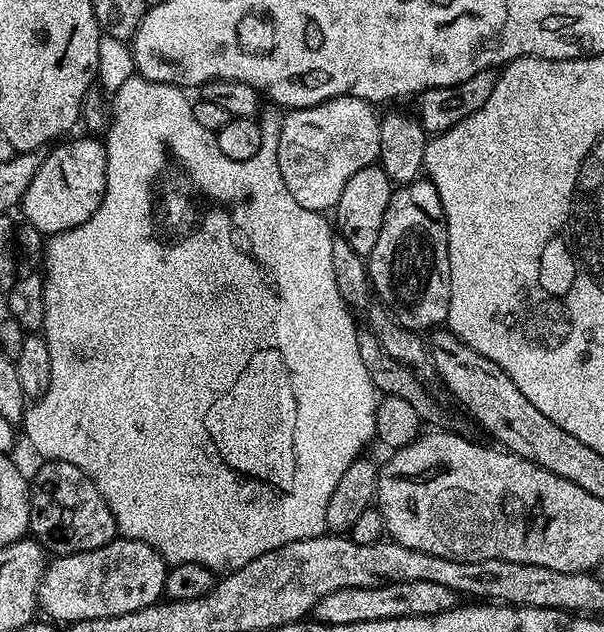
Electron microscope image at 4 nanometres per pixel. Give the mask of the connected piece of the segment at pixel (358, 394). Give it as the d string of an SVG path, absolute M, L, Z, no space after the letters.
M130 74L130 76L129 76L129 77L127 77L127 78L126 78L126 80L125 80L125 81L123 81L123 82L122 82L122 84L121 84L121 85L119 85L119 86L118 86L118 88L117 88L117 93L115 93L115 94L114 94L114 96L113 96L113 100L112 100L112 99L111 99L111 119L110 119L110 122L109 122L109 126L108 126L108 129L107 129L107 131L106 131L106 132L105 132L105 133L104 133L104 136L103 136L103 143L104 143L104 145L105 145L105 153L106 153L106 154L107 154L107 182L106 182L106 183L105 183L105 193L104 193L104 194L103 194L103 198L102 198L102 199L101 199L101 205L100 205L100 206L99 206L99 210L95 210L95 214L91 214L91 218L87 218L87 222L83 222L83 223L82 223L82 224L80 224L80 225L79 225L79 226L75 226L75 227L74 227L74 228L72 228L72 229L71 229L71 230L63 230L63 231L62 231L62 232L59 232L59 233L56 233L56 234L53 234L53 235L50 235L50 236L49 236L49 237L48 237L48 240L47 240L47 243L46 243L46 244L45 244L45 245L44 245L44 248L43 248L43 257L44 257L44 256L45 256L45 272L44 272L44 271L43 271L43 279L44 279L44 281L45 281L45 286L46 286L46 289L47 289L47 291L46 291L46 292L45 292L45 293L44 293L44 294L43 294L43 302L44 302L44 303L45 303L45 326L44 326L44 329L43 329L43 335L44 335L44 337L45 337L45 341L46 341L46 342L47 342L47 350L48 350L48 351L49 351L49 353L50 353L50 354L51 354L51 382L50 382L50 383L49 383L49 385L48 385L48 386L47 386L47 390L46 390L46 391L45 391L45 392L44 392L44 394L42 394L42 396L38 396L38 397L36 397L36 399L34 399L34 400L33 400L33 401L32 401L32 403L30 403L30 404L29 404L29 405L28 405L28 407L26 407L26 410L25 410L25 418L24 418L24 421L23 421L23 429L24 429L24 428L25 428L25 436L26 436L26 438L27 438L27 439L29 439L29 444L30 444L30 446L31 446L31 447L33 447L33 448L34 448L34 450L35 450L35 451L37 451L37 452L38 452L38 454L39 454L39 455L41 455L41 456L42 456L42 457L41 457L41 458L40 458L40 459L41 459L41 460L42 460L42 461L45 461L45 462L48 462L48 461L50 461L50 460L58 460L58 461L59 461L59 462L71 462L71 463L73 463L73 464L74 464L74 465L75 465L75 466L79 466L79 470L83 470L83 474L87 474L87 475L88 475L88 476L93 476L93 475L94 475L94 474L98 474L98 473L97 473L97 472L113 472L113 496L112 496L112 492L111 492L111 503L110 503L110 506L109 506L109 509L110 509L110 510L111 510L111 514L112 514L112 515L113 515L113 517L114 517L114 518L115 518L115 522L116 522L116 523L117 523L117 530L118 530L118 533L120 533L120 535L121 535L121 536L122 536L122 537L124 537L124 539L127 539L127 540L138 540L138 541L139 541L139 542L147 542L147 546L151 546L151 547L152 547L152 548L154 548L154 549L155 549L155 551L157 551L157 553L158 553L158 554L159 554L159 555L161 555L161 557L163 557L163 558L164 558L164 559L165 559L165 563L166 563L166 565L169 565L169 566L172 566L172 565L174 565L174 564L182 564L182 563L183 563L183 562L195 562L195 563L196 563L196 564L198 564L198 565L199 565L199 566L207 566L207 567L208 567L208 568L210 568L210 569L211 569L211 570L212 570L212 572L213 572L213 573L215 573L215 574L228 574L228 573L230 573L230 572L234 572L234 571L235 571L235 570L239 570L239 569L240 569L240 568L241 568L241 565L242 565L242 564L246 564L246 563L247 563L247 562L251 562L251 561L252 561L252 560L254 560L254 559L255 559L255 558L259 558L259 554L267 554L267 553L268 553L268 552L270 552L270 551L271 551L271 550L279 550L279 546L287 546L287 542L299 542L299 541L300 541L300 540L302 540L302 539L303 539L303 538L315 538L315 537L316 537L316 536L323 536L323 535L326 535L326 532L327 532L327 529L326 529L326 527L325 527L325 519L326 519L326 518L327 518L327 502L331 502L331 493L332 493L332 492L333 492L333 491L335 491L335 486L339 486L339 478L343 478L343 474L347 474L347 466L351 466L351 462L355 462L355 461L356 461L356 460L357 460L357 459L359 459L359 457L360 457L360 456L361 456L361 455L362 455L362 453L364 453L364 452L361 452L361 451L363 451L363 450L364 450L364 448L365 448L365 443L367 443L367 442L368 442L368 440L369 440L369 439L370 439L370 440L371 440L371 441L372 441L372 440L373 440L373 439L374 439L374 436L375 436L375 429L374 429L374 427L373 427L373 414L374 414L374 409L373 409L373 408L372 408L372 407L371 407L371 400L370 400L370 404L369 404L369 392L370 392L370 393L371 393L371 385L370 385L370 383L369 383L369 375L368 375L368 374L367 374L367 366L363 366L363 358L359 358L359 346L358 346L358 345L357 345L357 333L358 333L358 329L357 329L357 328L356 328L356 327L354 327L354 328L353 328L353 316L354 316L354 313L353 313L353 312L352 312L352 311L351 311L351 309L350 309L350 307L349 307L349 305L347 305L347 304L345 304L345 303L344 303L344 302L343 302L343 298L339 298L339 286L335 286L335 270L331 270L331 242L332 242L332 241L333 241L333 238L334 238L334 235L335 235L335 232L334 232L334 229L333 229L333 228L332 228L332 227L331 227L331 224L330 224L330 221L329 221L329 224L328 224L328 222L327 222L327 221L325 221L325 219L326 219L326 217L325 217L325 216L324 216L324 215L322 215L322 213L320 213L320 212L312 212L312 211L311 211L311 210L307 210L307 206L299 206L299 202L295 202L295 198L291 198L291 190L287 190L287 182L283 182L283 174L282 174L282 173L281 173L281 171L280 171L280 170L279 170L279 162L278 162L278 161L277 161L277 138L276 138L276 135L274 135L274 133L273 133L273 132L272 132L272 131L271 131L271 132L270 132L270 133L269 133L269 130L265 130L265 131L262 131L262 133L261 133L261 145L260 145L260 146L259 146L259 151L258 151L258 152L256 152L256 154L255 154L255 155L254 155L254 156L253 156L253 157L252 157L252 158L247 158L247 162L235 162L235 161L234 161L234 160L232 160L232 159L231 159L231 158L227 158L227 154L223 154L223 150L219 150L219 146L218 146L218 145L217 145L217 137L216 137L216 135L215 135L215 134L214 134L214 133L213 133L213 132L212 132L212 131L211 131L211 130L203 130L203 126L199 126L199 122L195 122L195 114L194 114L194 113L193 113L193 100L192 100L192 99L191 99L191 96L190 96L190 93L189 93L189 92L188 92L188 91L186 91L186 89L183 89L183 88L178 88L178 87L177 87L177 85L176 85L176 84L164 84L164 83L163 83L163 82L151 82L151 81L150 81L150 80L148 80L148 79L147 79L147 78L143 78L143 77L142 77L142 76L139 76L139 75L136 75L136 74Z

